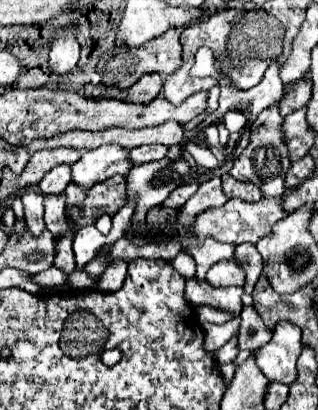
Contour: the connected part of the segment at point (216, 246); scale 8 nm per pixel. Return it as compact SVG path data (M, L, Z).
M194 235L186 237L182 241L182 245L190 251L190 255L194 257L198 269L196 269L196 277L204 279L208 267L212 267L212 263L220 261L220 259L232 259L234 257L234 249L236 245L230 243L220 243L216 239L204 239L198 241Z

